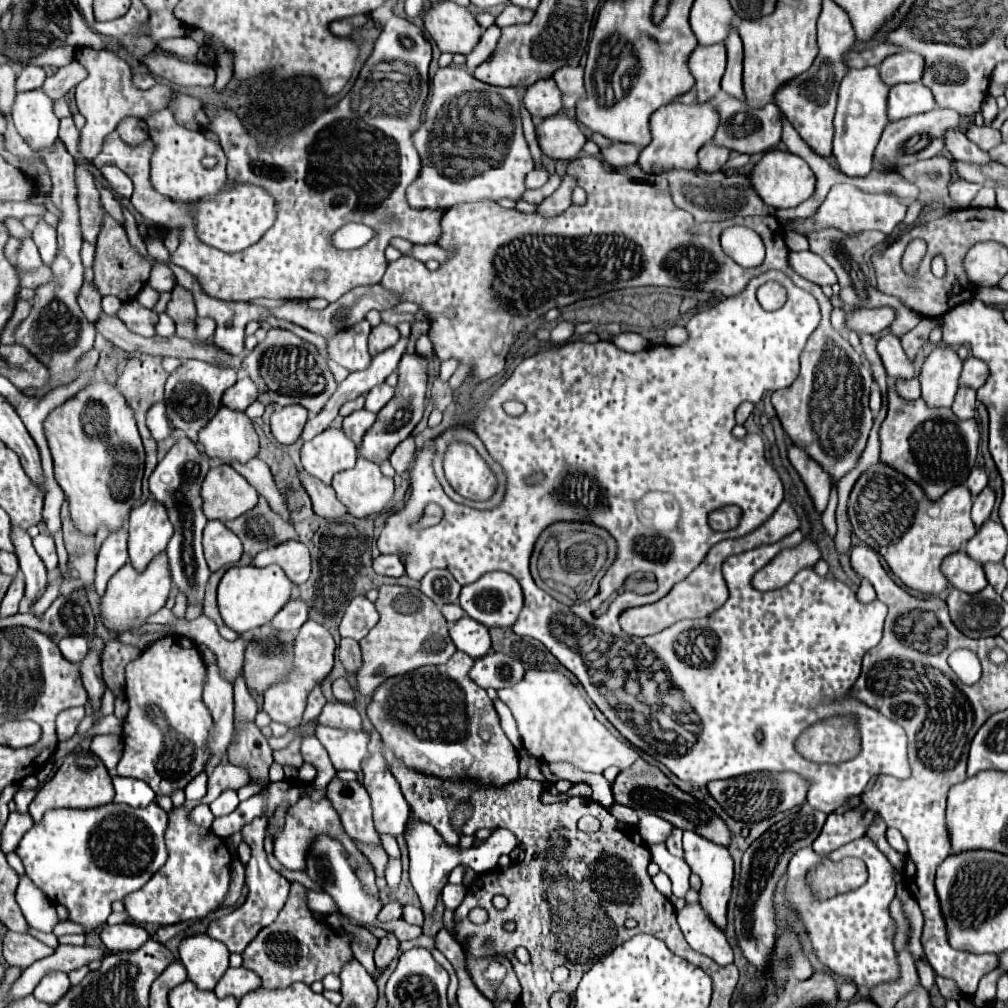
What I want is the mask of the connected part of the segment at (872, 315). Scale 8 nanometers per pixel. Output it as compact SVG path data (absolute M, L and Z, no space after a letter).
M890 307L860 309L860 311L852 311L852 313L848 313L846 325L848 325L850 331L878 335L880 331L888 329L888 327L892 325L894 319L896 319L896 311L890 309Z

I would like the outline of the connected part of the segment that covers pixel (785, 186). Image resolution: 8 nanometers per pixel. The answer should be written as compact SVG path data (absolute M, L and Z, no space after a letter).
M772 149L772 151L764 153L762 161L758 161L756 167L752 169L750 181L756 189L756 193L762 197L762 201L776 209L796 207L798 203L812 197L814 185L816 185L816 177L814 177L810 165L802 157L798 157L790 151L782 151L782 149Z

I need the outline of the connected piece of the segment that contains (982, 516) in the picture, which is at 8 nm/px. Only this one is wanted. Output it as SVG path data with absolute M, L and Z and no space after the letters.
M986 487L982 489L980 495L974 497L974 505L972 505L972 521L976 527L980 527L992 513L992 507L994 507L994 501L996 501L996 493L992 487Z

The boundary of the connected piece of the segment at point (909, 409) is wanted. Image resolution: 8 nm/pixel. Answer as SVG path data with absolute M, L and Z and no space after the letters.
M894 385L888 387L887 399L888 415L880 427L880 461L918 481L932 501L940 499L950 487L964 483L978 455L980 431L976 419L962 421L954 417L952 409L928 407L924 399L906 401L896 395Z

